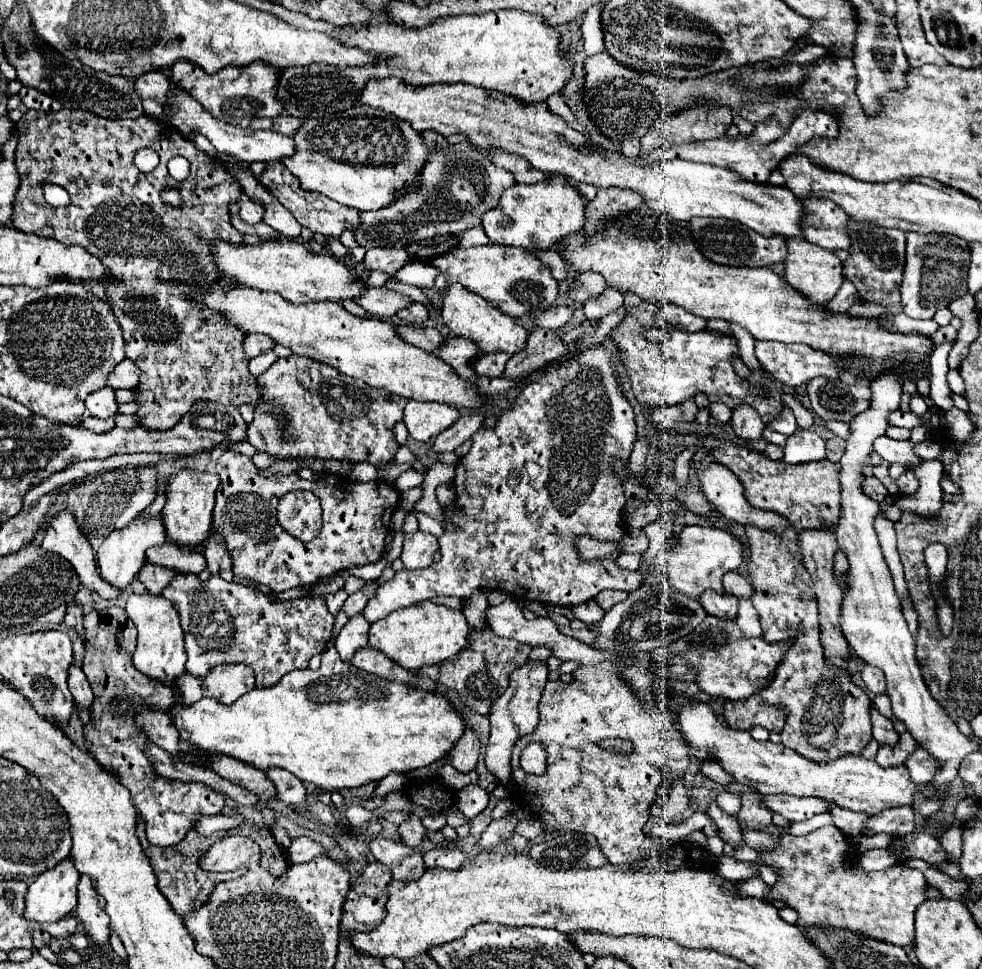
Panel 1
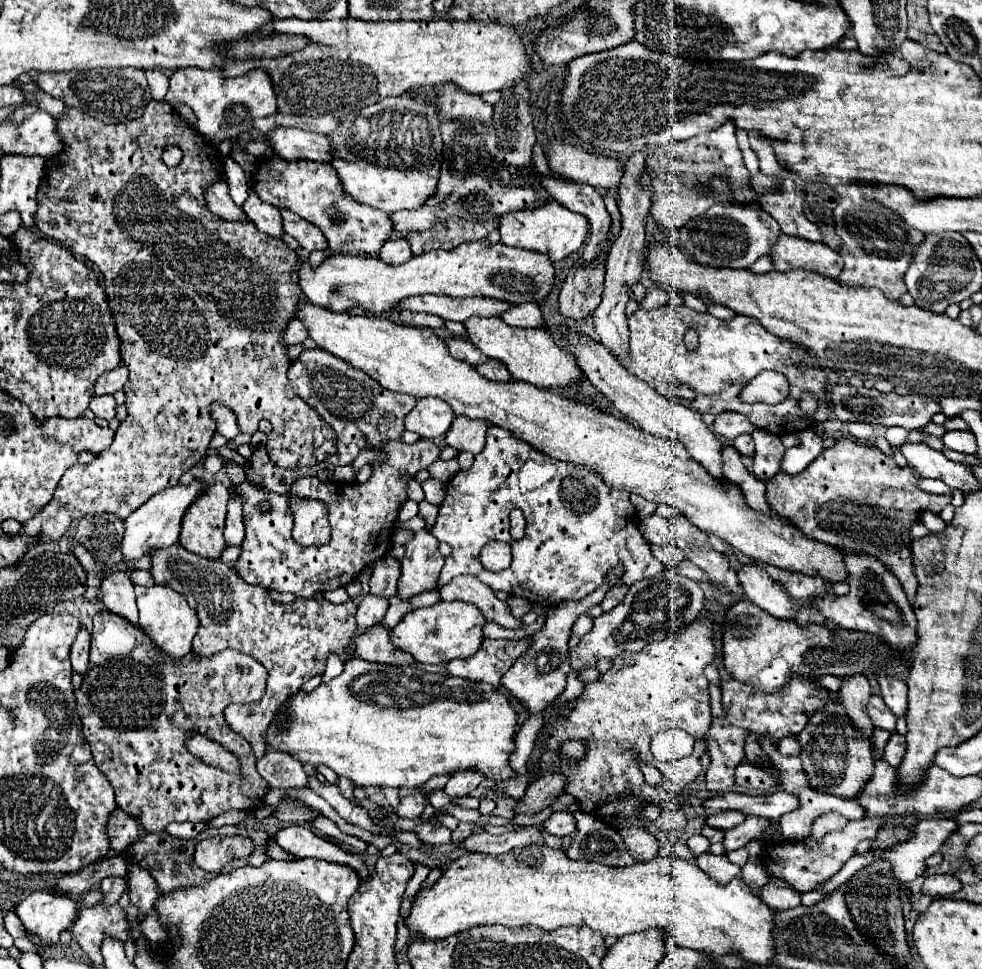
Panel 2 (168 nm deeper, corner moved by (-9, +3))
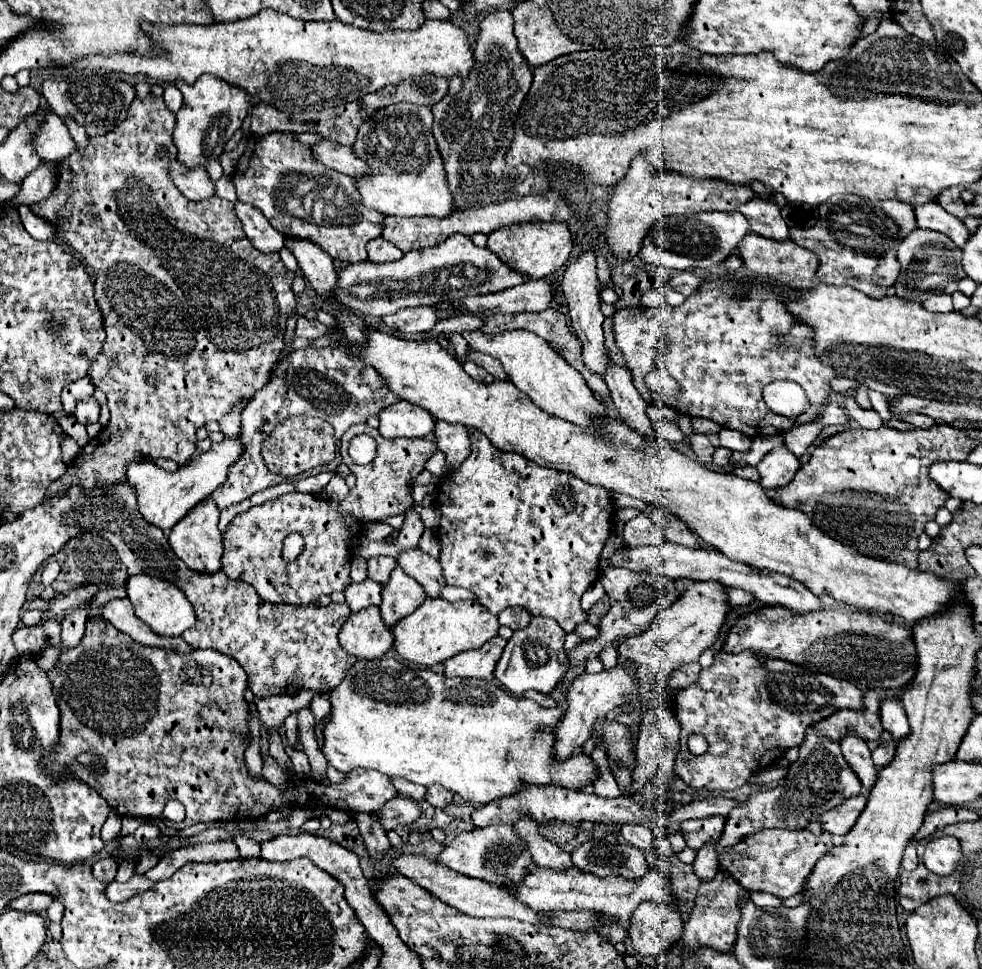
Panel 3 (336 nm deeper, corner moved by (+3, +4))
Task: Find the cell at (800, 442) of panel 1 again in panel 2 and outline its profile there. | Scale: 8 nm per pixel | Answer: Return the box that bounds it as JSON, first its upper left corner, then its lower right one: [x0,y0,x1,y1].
[782,428,822,474]

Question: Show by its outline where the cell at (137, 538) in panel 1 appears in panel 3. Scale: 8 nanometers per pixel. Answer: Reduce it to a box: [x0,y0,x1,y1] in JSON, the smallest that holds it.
[126,435,244,533]

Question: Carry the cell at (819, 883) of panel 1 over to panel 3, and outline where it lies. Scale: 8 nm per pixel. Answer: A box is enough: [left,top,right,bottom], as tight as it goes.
[820,795,866,835]

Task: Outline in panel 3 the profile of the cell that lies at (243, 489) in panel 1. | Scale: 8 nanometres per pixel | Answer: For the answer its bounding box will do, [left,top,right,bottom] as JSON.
[222,423,438,605]

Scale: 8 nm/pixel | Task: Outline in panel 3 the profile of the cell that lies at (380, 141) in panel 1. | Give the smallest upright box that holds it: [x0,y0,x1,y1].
[352,103,454,219]

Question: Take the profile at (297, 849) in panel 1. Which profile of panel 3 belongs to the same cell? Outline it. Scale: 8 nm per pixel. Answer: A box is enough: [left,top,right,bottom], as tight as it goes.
[234,835,260,857]

